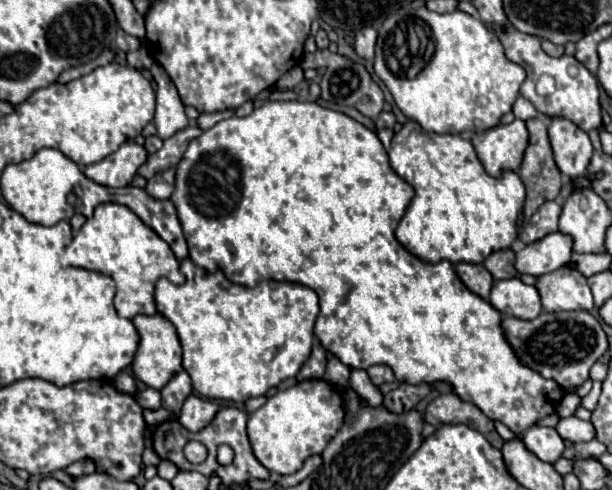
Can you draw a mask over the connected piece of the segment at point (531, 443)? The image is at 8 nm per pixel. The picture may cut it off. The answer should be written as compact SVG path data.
M532 426L522 434L522 442L530 452L534 452L540 460L554 464L564 452L564 440L554 428Z

